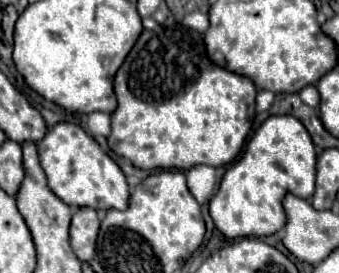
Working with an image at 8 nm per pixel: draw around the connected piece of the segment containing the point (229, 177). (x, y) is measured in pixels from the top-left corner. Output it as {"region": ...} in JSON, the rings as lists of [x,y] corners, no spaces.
{"region":[[[271,115],[251,137],[251,141],[245,147],[245,153],[241,159],[237,159],[233,165],[229,165],[227,173],[223,175],[221,187],[215,193],[215,197],[209,203],[209,213],[215,221],[215,227],[229,239],[235,237],[267,237],[277,233],[285,227],[285,211],[283,211],[283,197],[287,193],[293,193],[297,197],[311,197],[315,191],[315,147],[311,141],[311,135],[303,127],[299,119],[293,115]]]}

